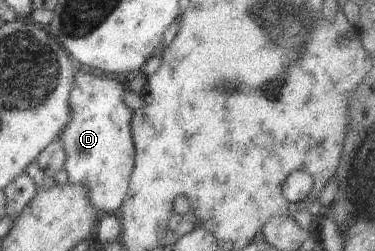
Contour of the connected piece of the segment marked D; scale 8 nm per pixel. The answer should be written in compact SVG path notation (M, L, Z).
M77 66L69 94L70 120L55 138L66 153L64 169L68 173L69 182L82 183L89 188L89 199L97 214L118 212L128 192L135 165L135 144L131 125L134 110L124 103L125 90L126 87L116 79L106 74L83 72Z

